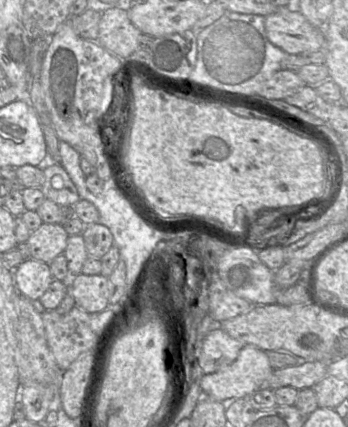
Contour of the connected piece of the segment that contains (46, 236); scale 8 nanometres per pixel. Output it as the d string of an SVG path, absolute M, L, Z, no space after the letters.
M43 223L38 229L32 231L26 241L30 257L50 264L57 256L64 254L69 235L62 224Z

